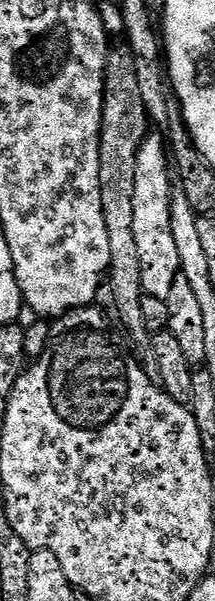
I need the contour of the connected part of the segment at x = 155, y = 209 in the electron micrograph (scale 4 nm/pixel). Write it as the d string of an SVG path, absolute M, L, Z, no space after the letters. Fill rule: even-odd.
M148 135L137 151L137 175L133 179L133 235L137 238L137 255L141 255L144 294L166 301L174 277L180 274L179 252L171 222L173 169L169 164L169 149L162 136L155 136L159 135Z

